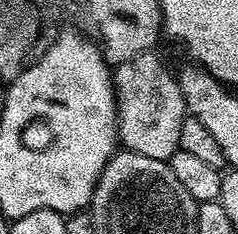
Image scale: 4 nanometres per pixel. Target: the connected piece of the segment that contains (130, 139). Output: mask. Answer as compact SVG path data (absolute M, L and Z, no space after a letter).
M146 52L129 62L118 62L112 71L117 96L117 136L124 149L139 156L151 156L151 160L168 162L181 149L179 128L183 128L187 111L174 71L169 71L155 55Z

